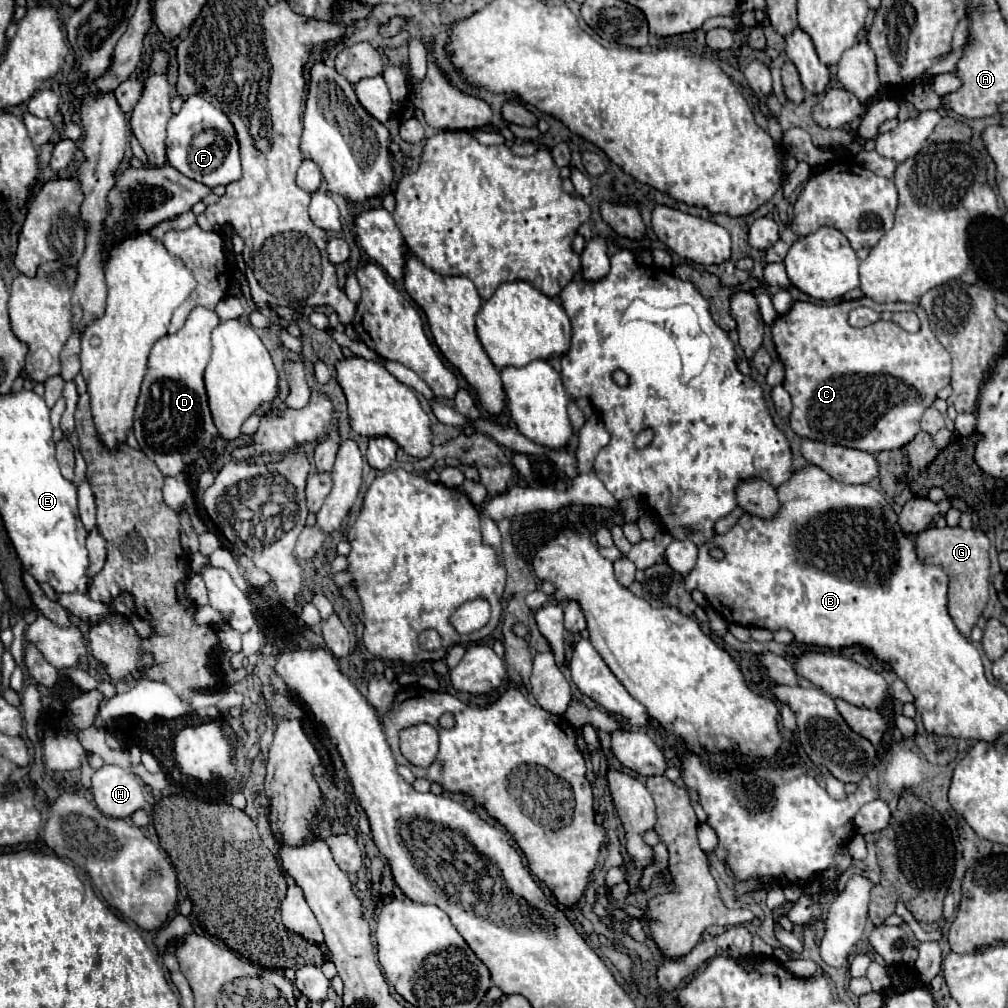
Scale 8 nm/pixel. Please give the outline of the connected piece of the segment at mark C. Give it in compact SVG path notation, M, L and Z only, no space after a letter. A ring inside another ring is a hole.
M863 296L831 306L795 302L789 312L777 316L773 342L785 366L783 386L793 398L789 424L795 434L827 444L849 446L871 454L897 450L915 438L921 430L919 420L925 408L949 384L951 358L931 332L929 318L921 306L903 302L887 304L891 312L911 310L919 316L921 330L915 334L891 320L853 328L847 322L853 306L879 310L879 304Z

